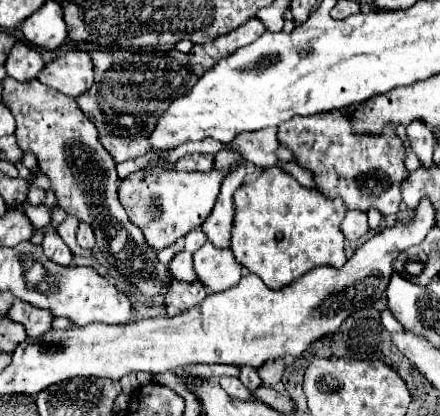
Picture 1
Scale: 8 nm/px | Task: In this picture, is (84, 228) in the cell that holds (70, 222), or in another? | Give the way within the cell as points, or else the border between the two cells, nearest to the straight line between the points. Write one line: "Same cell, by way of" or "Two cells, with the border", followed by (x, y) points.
Two cells, with the border (80, 222), (76, 232), (77, 243), (81, 246), (81, 249), (84, 250), (91, 250), (96, 246)

